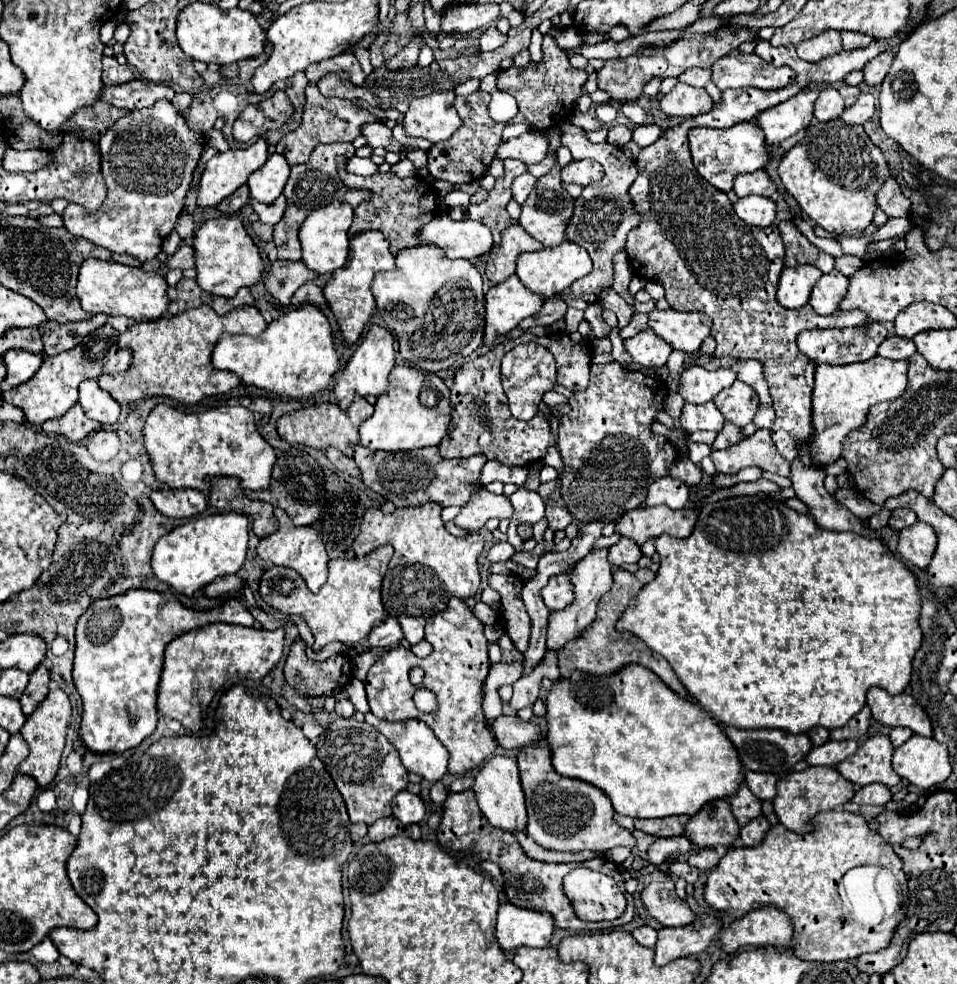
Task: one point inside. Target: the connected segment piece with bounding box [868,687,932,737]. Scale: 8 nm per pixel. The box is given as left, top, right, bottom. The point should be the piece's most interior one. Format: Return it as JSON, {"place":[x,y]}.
{"place":[903,710]}

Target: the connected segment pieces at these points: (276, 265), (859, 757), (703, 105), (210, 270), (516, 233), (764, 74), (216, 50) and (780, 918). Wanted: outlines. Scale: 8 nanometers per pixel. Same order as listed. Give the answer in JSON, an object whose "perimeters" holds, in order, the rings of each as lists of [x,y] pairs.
{"perimeters":[[[[274,261],[266,279],[266,289],[282,303],[290,305],[290,297],[308,281],[314,281],[318,275],[302,261]]],[[[886,735],[868,737],[854,755],[838,765],[838,771],[844,779],[854,785],[870,785],[882,783],[886,787],[894,787],[900,783],[900,777],[892,769],[892,753],[894,747]]],[[[676,83],[676,87],[662,95],[660,99],[660,109],[666,115],[672,117],[696,117],[700,113],[708,113],[714,107],[710,95],[706,93],[706,89],[696,89],[690,87],[686,83]]],[[[218,217],[206,221],[194,235],[194,251],[196,251],[196,281],[198,285],[220,297],[234,297],[238,289],[242,287],[254,287],[262,273],[264,273],[264,261],[260,257],[258,247],[246,233],[242,221],[238,217]]],[[[520,225],[508,227],[502,233],[500,245],[496,245],[486,261],[486,275],[496,285],[508,279],[516,271],[516,259],[524,251],[540,251],[544,245],[530,237]]],[[[734,51],[734,53],[728,53],[726,57],[722,57],[720,61],[716,61],[712,65],[712,79],[714,79],[714,85],[718,89],[740,89],[740,87],[756,87],[756,89],[762,89],[762,91],[778,91],[778,89],[784,89],[788,85],[794,85],[796,83],[796,73],[788,67],[772,67],[770,63],[766,63],[764,59],[760,59],[758,55],[744,55],[740,51]]],[[[192,3],[178,15],[176,35],[182,51],[204,63],[218,63],[218,65],[232,65],[242,59],[252,59],[264,53],[266,33],[258,23],[258,17],[250,11],[230,9],[222,11],[218,5],[208,3]]],[[[758,907],[748,915],[736,919],[720,935],[722,951],[736,953],[744,945],[776,947],[786,951],[792,937],[790,917],[774,907]]]]}

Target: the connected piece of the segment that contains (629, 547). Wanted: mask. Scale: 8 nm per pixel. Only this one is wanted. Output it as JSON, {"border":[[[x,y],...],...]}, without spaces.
{"border":[[[620,539],[616,545],[612,545],[608,549],[608,561],[618,567],[618,565],[626,565],[626,563],[638,563],[638,559],[642,557],[642,551],[638,545],[634,545],[634,541],[630,539]]]}

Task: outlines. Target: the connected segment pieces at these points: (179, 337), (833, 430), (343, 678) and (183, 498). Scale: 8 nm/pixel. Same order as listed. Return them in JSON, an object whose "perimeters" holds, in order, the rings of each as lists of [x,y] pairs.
{"perimeters":[[[[202,305],[174,317],[136,323],[118,339],[118,347],[132,351],[130,369],[120,375],[100,375],[98,385],[118,403],[136,403],[146,397],[160,395],[192,405],[210,395],[228,393],[230,389],[240,385],[240,377],[236,373],[218,371],[212,365],[212,349],[224,333],[224,323],[228,333],[260,335],[266,329],[264,317],[252,305],[234,309],[226,317],[216,315],[214,309]]],[[[876,355],[864,363],[850,363],[842,367],[820,365],[816,367],[816,383],[812,395],[812,413],[814,413],[814,453],[822,465],[834,463],[840,453],[844,439],[852,429],[858,429],[866,423],[868,409],[882,401],[898,399],[908,383],[908,361],[892,361]]],[[[296,641],[290,647],[284,679],[304,697],[330,695],[352,679],[352,661],[344,655],[334,655],[326,661],[312,661],[306,655],[306,643]]],[[[198,489],[154,491],[150,499],[162,515],[174,517],[174,519],[186,519],[192,515],[200,515],[208,507],[208,497]]]]}

